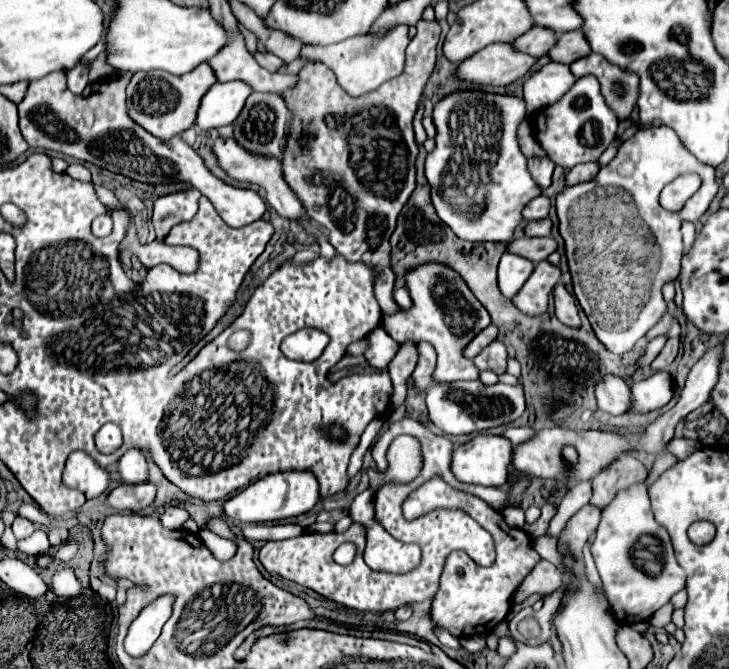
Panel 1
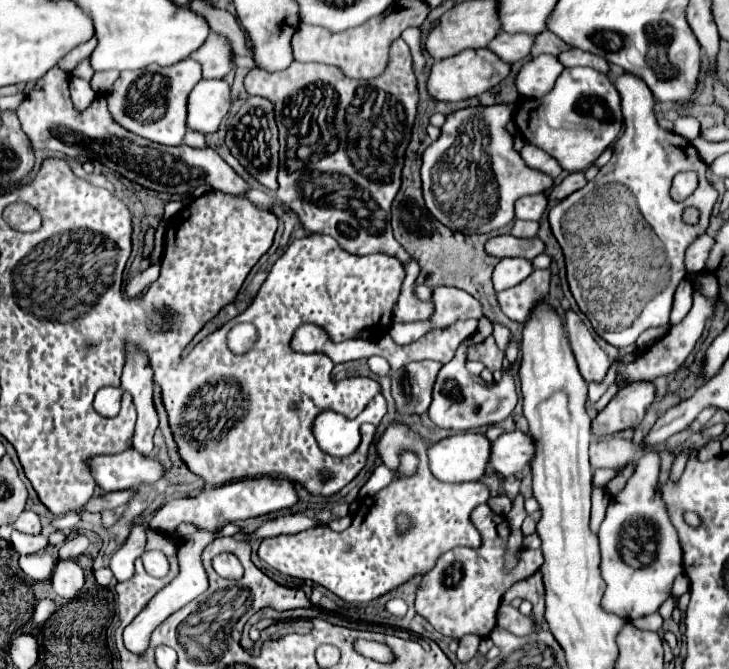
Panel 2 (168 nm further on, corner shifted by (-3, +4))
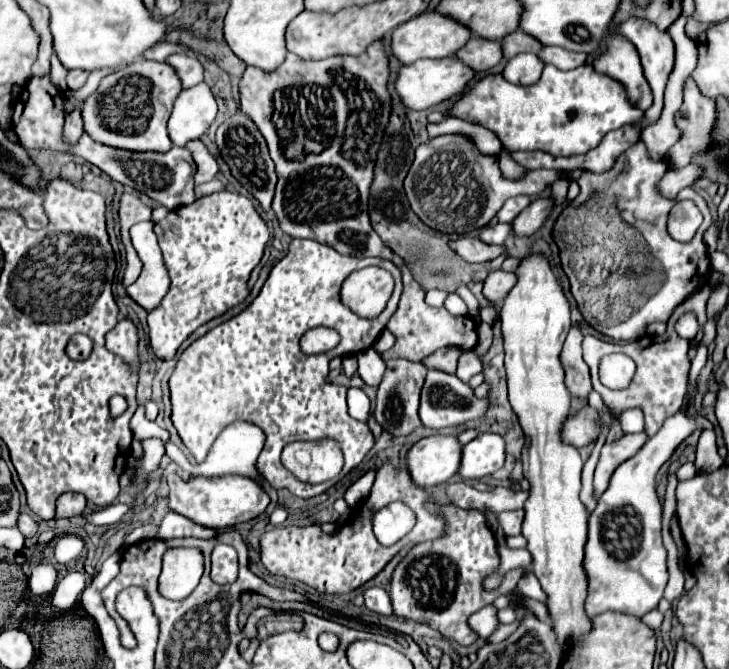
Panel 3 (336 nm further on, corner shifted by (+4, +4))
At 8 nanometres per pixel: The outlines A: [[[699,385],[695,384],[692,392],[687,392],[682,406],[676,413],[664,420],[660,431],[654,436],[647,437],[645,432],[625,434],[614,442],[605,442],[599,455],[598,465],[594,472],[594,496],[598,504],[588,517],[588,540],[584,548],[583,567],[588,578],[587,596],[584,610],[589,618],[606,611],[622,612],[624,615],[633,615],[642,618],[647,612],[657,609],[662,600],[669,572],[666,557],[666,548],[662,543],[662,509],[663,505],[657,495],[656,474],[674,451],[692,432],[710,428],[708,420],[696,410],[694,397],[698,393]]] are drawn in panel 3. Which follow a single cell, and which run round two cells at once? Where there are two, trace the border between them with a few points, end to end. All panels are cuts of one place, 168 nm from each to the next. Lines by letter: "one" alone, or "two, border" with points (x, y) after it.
A: two, border (648, 438), (634, 455), (624, 459), (611, 472), (607, 486), (597, 497)

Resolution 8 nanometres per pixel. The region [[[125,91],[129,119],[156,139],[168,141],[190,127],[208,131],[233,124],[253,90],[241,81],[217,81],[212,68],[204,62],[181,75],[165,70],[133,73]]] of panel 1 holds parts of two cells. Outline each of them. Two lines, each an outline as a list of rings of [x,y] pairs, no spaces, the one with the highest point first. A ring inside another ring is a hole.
[[[207,62],[200,63],[190,72],[181,75],[165,70],[133,73],[125,89],[129,119],[162,141],[181,136],[185,130],[196,127],[195,120],[201,96],[204,96],[207,88],[216,81],[216,75]]]
[[[216,81],[201,96],[195,120],[196,128],[208,131],[233,124],[252,91],[252,88],[241,81]]]

